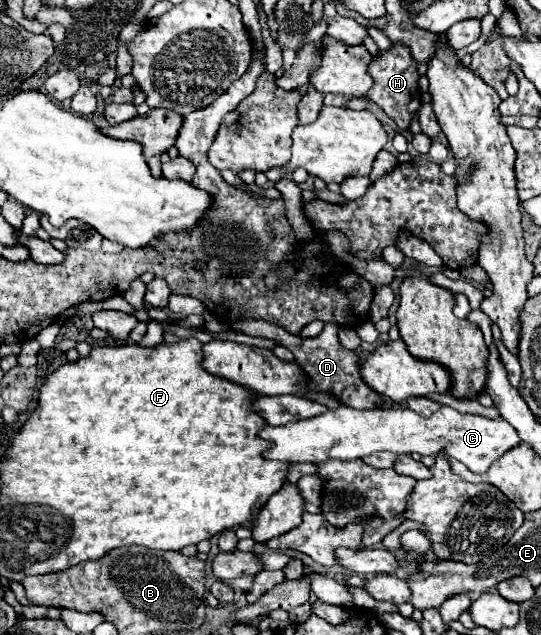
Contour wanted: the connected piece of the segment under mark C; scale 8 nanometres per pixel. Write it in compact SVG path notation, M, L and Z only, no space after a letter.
M338 407L338 409L328 409L324 415L312 417L312 419L302 419L302 421L292 421L280 427L266 425L258 437L266 439L272 443L268 451L262 453L264 459L272 461L286 461L286 463L322 463L324 459L342 459L342 461L352 461L360 459L364 455L376 453L376 451L392 451L392 453L420 453L420 455L438 455L446 453L460 463L464 463L472 473L482 475L488 471L488 467L510 447L516 447L520 443L516 429L504 421L504 419L488 419L480 415L462 415L450 407L440 407L432 417L422 417L416 415L410 409L394 409L394 407L378 407L370 411L358 411L350 407Z

